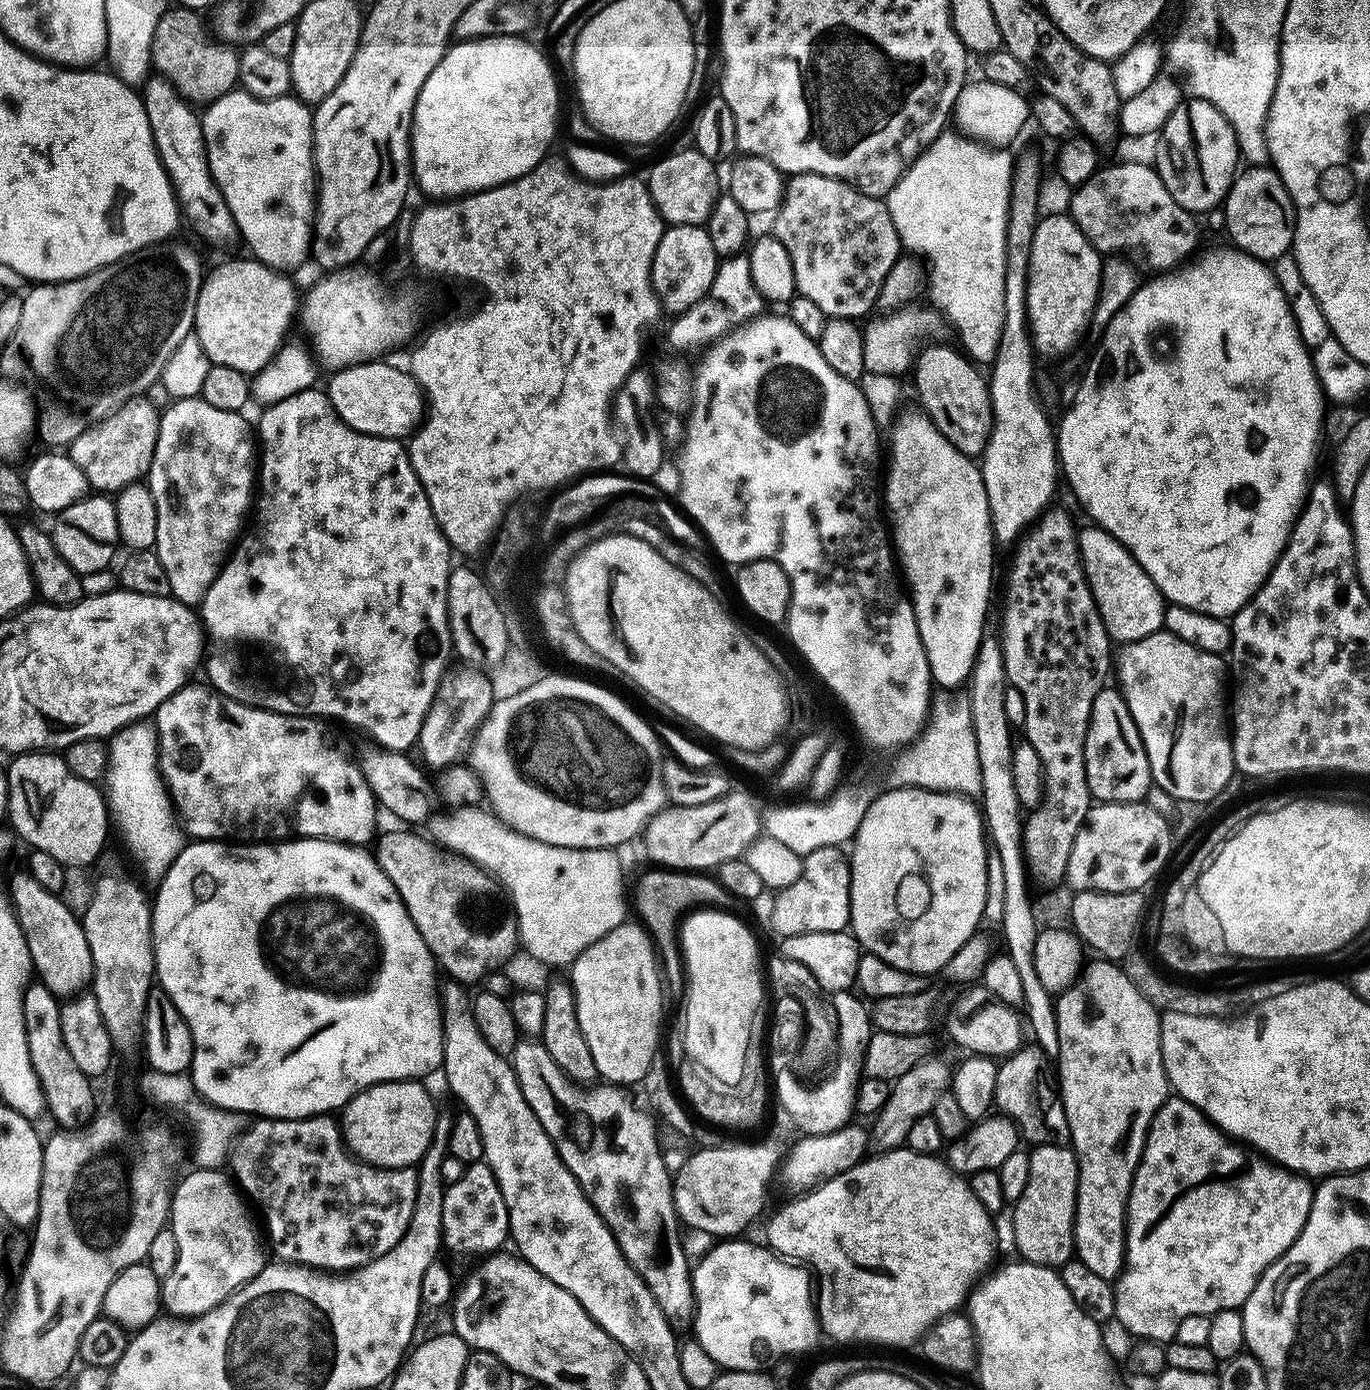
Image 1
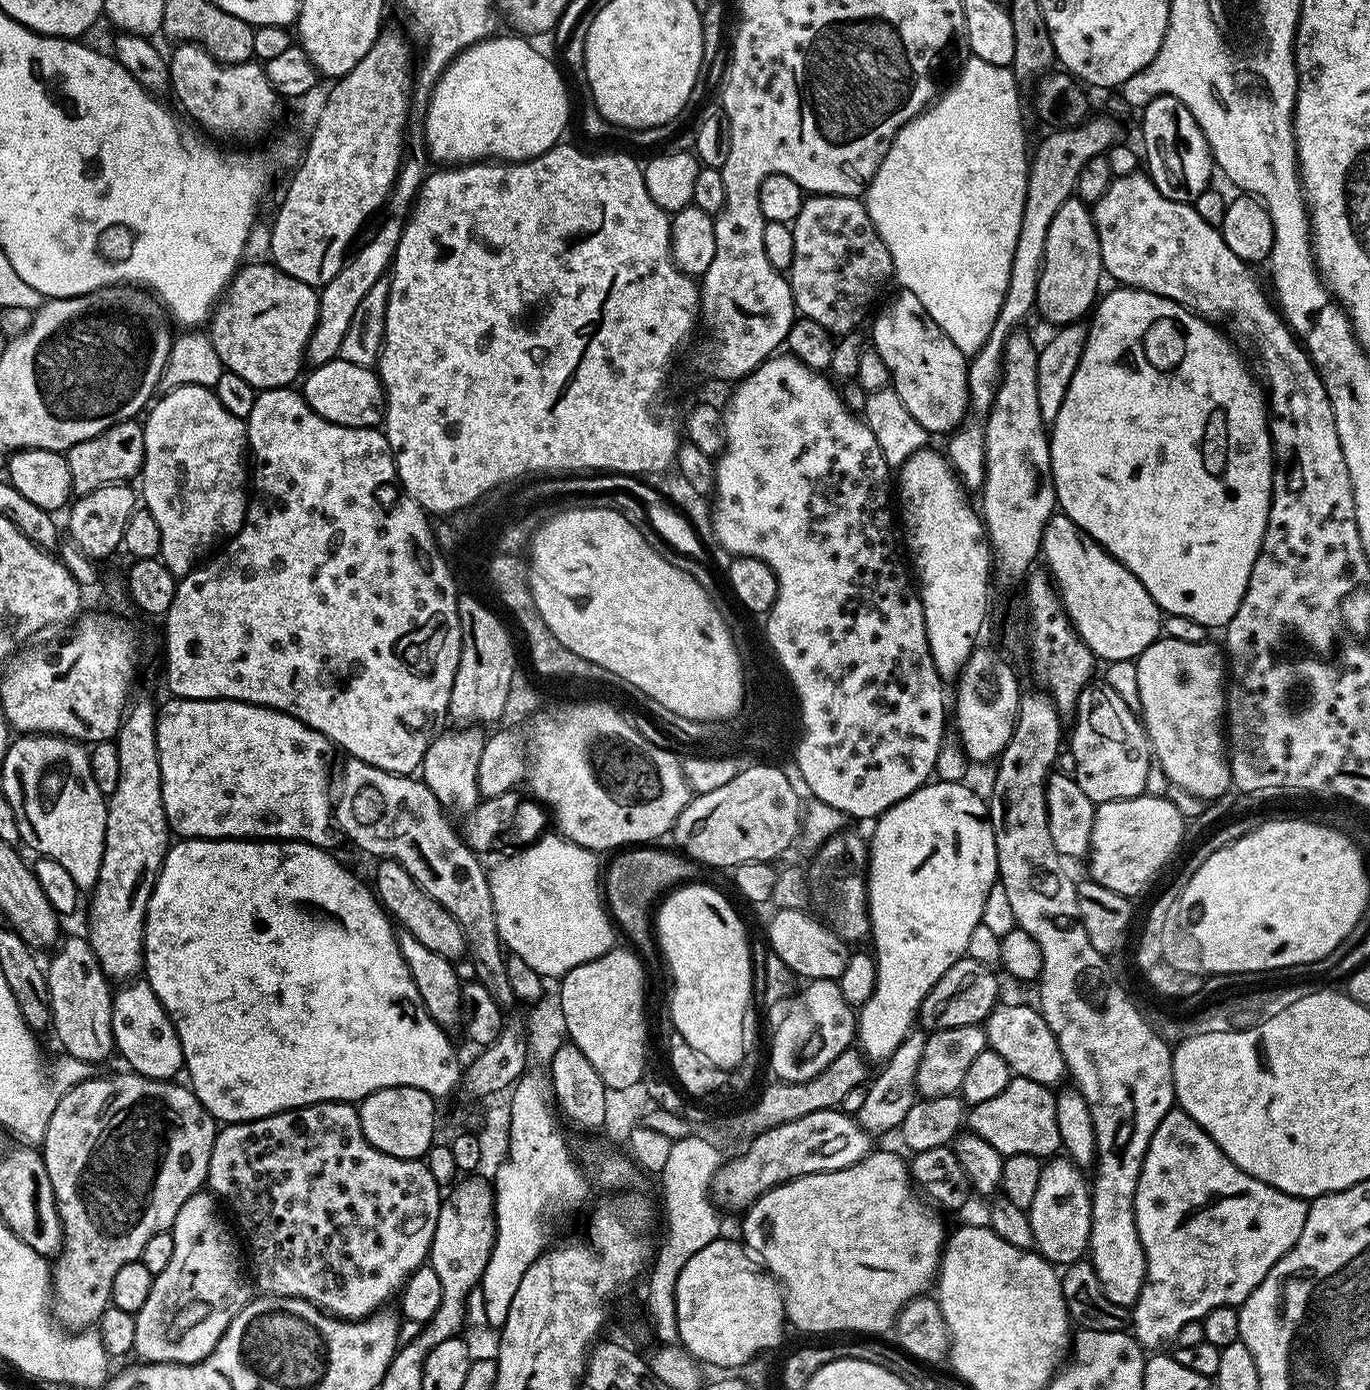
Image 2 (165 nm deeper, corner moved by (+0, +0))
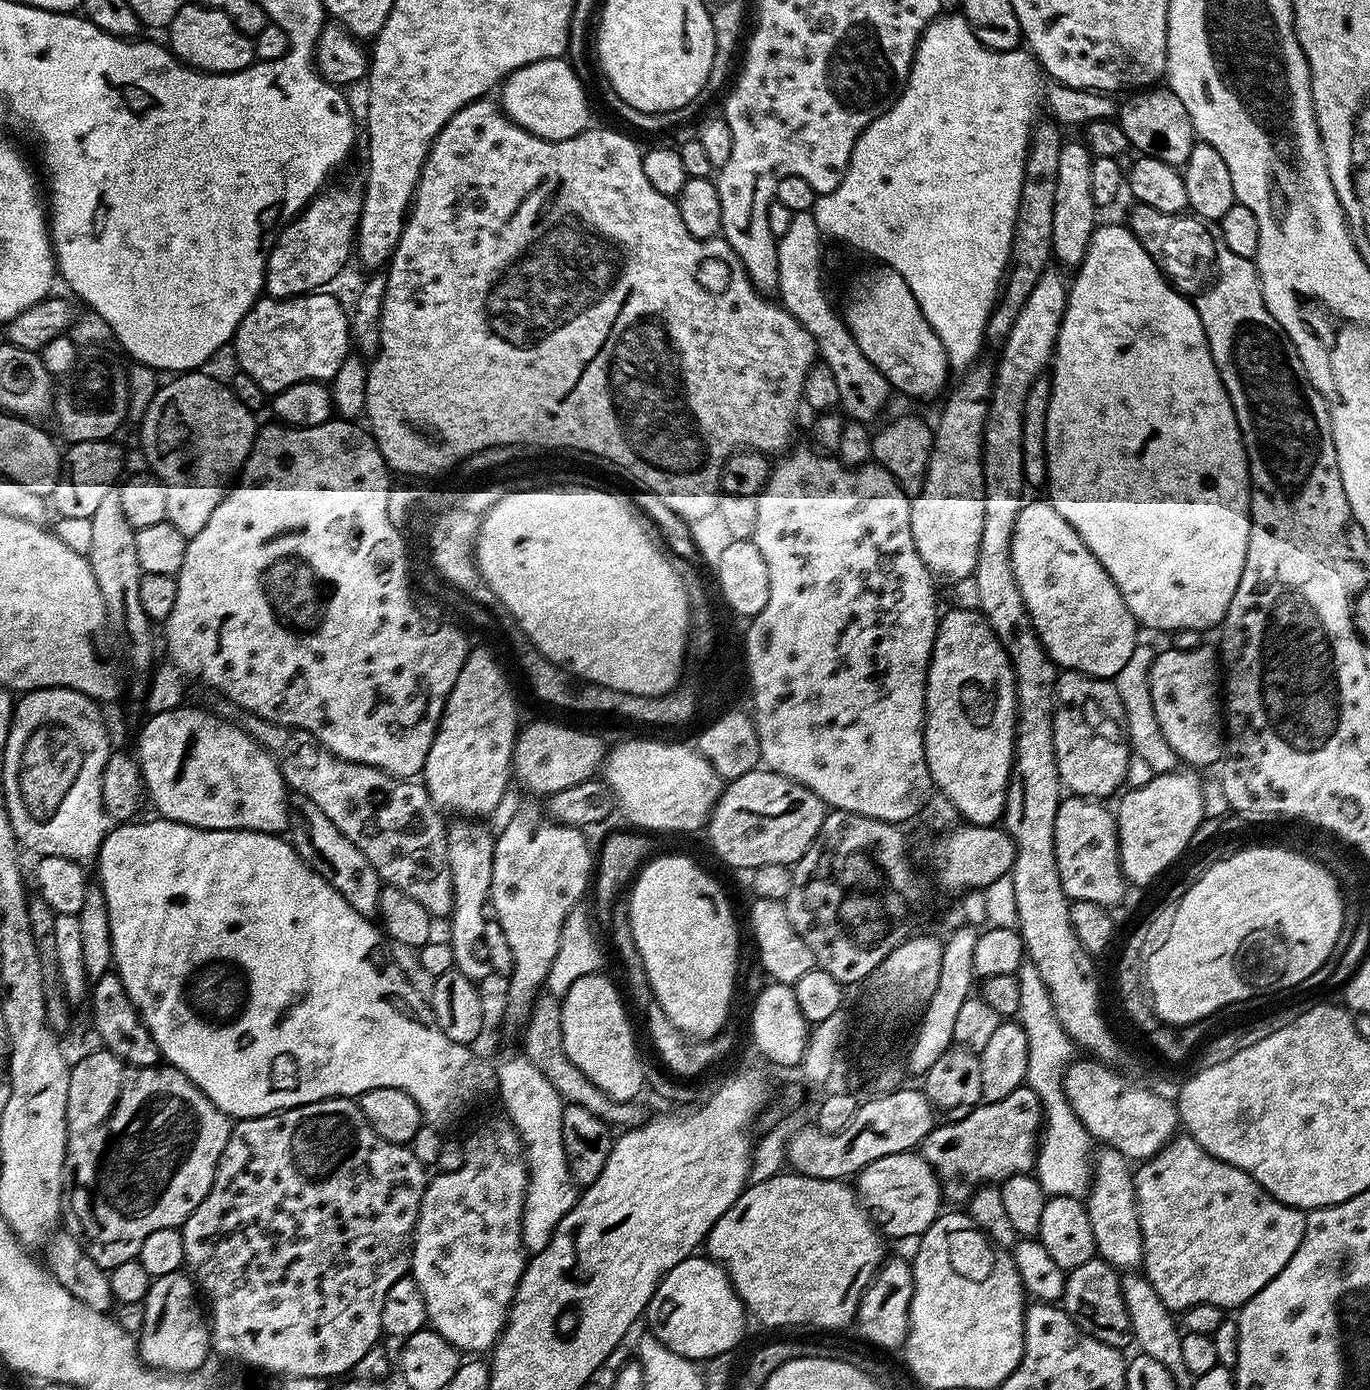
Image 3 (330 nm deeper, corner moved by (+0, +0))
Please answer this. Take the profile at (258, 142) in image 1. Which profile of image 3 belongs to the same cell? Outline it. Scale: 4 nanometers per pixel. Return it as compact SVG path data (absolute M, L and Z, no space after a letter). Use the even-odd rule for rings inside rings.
M186 2L166 29L167 47L177 60L202 72L237 72L256 60L253 37L242 34L238 26L222 10L204 8L198 2Z

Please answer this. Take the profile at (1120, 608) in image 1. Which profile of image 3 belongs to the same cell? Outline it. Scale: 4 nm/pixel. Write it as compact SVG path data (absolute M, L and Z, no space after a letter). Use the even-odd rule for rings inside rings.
M1029 499L1022 506L1010 538L1010 562L1022 602L1048 657L1064 670L1097 678L1115 678L1118 670L1126 666L1130 654L1134 654L1138 643L1138 621L1134 614L1130 614L1130 606L1126 606L1114 578L1106 574L1102 562L1098 562L1086 542L1078 538L1074 526L1070 526L1070 522L1066 522L1047 499Z

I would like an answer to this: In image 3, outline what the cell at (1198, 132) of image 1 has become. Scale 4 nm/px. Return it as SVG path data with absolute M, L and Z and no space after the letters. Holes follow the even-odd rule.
M1152 86L1147 90L1137 91L1129 96L1132 97L1121 108L1120 105L1118 108L1118 123L1122 126L1129 145L1133 149L1137 148L1137 153L1153 156L1155 159L1160 159L1162 162L1173 166L1184 166L1190 158L1194 145L1194 133L1190 122L1190 114L1186 114L1186 106L1182 106L1178 94L1174 94L1172 89L1167 86Z

